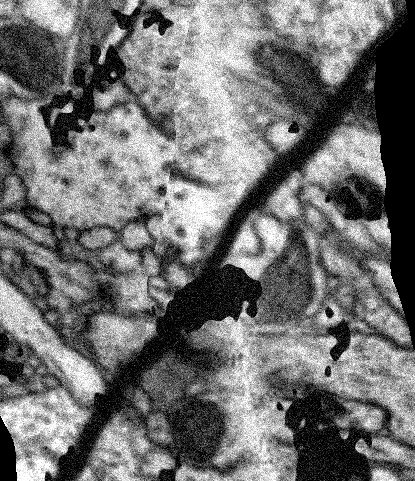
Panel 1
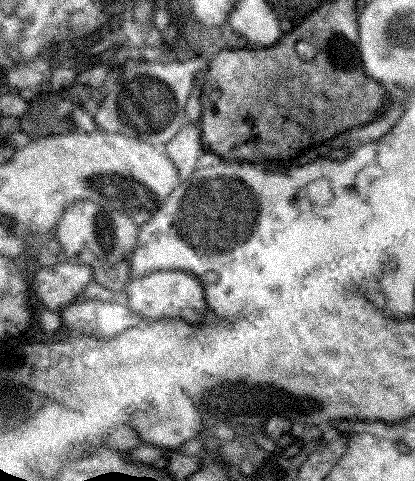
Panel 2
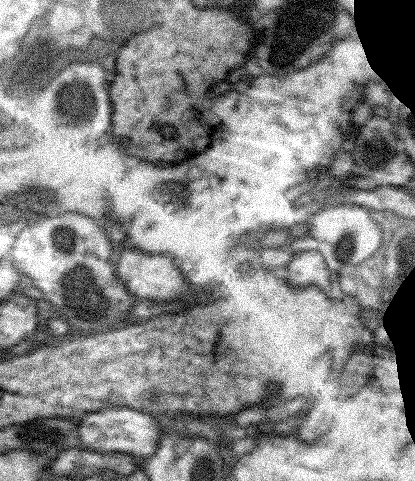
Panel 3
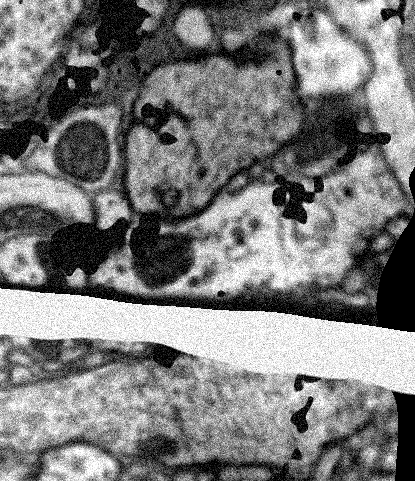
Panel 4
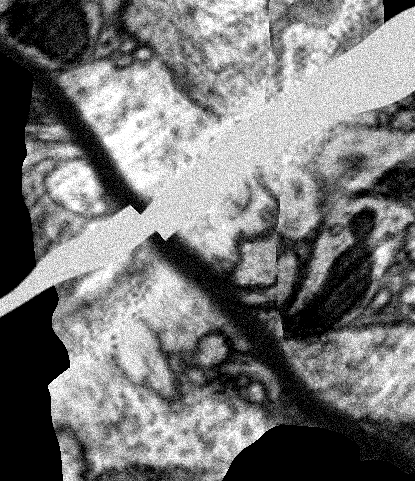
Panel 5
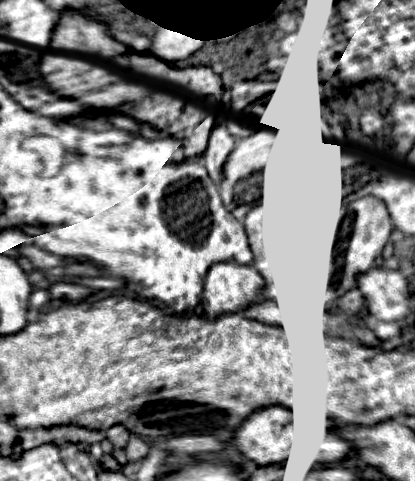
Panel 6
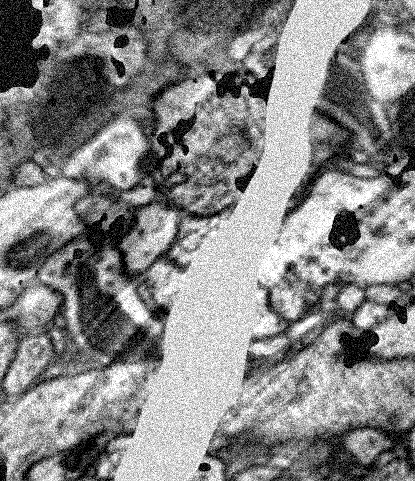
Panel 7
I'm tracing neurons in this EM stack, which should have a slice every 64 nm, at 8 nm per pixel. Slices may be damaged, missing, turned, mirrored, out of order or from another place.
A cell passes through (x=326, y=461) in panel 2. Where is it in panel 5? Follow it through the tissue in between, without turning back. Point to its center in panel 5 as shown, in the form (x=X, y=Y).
(x=138, y=357)

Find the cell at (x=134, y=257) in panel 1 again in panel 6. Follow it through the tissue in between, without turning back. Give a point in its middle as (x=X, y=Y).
(x=69, y=293)

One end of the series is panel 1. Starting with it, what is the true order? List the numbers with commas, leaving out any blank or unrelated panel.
1, 7, 5, 3, 4, 6, 2

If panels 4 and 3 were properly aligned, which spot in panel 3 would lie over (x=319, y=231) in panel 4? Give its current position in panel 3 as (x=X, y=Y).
(x=302, y=123)

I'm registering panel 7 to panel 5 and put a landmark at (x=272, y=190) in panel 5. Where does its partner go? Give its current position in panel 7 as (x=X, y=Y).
(x=165, y=242)

